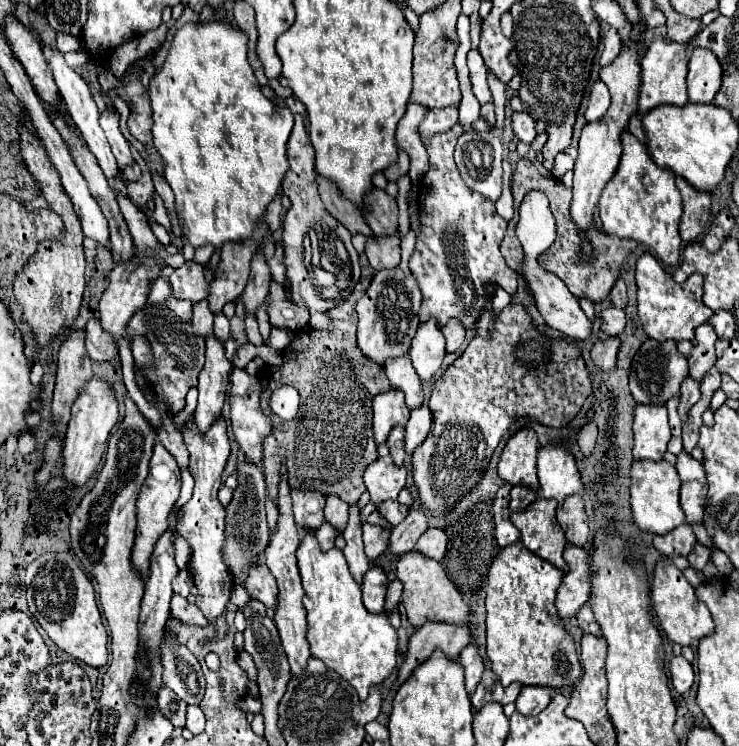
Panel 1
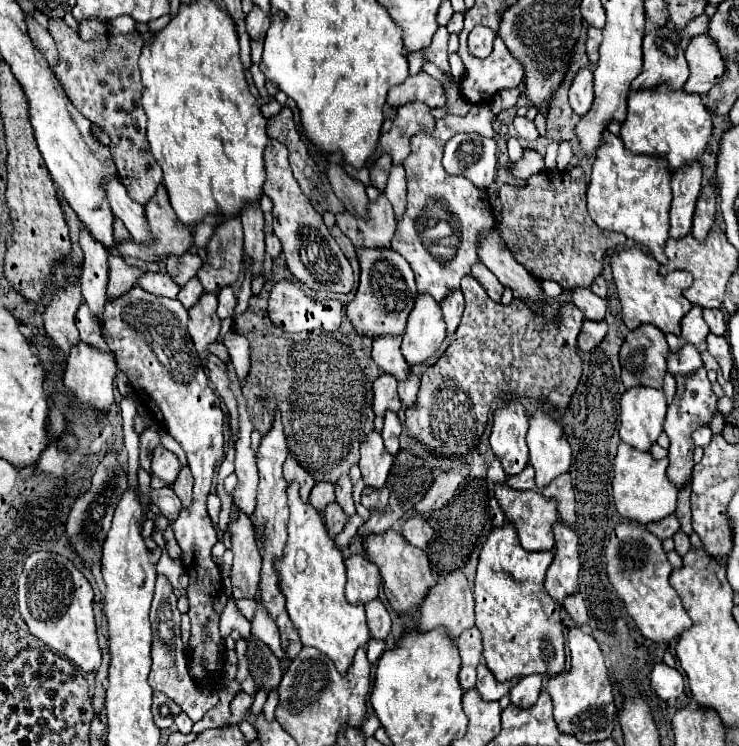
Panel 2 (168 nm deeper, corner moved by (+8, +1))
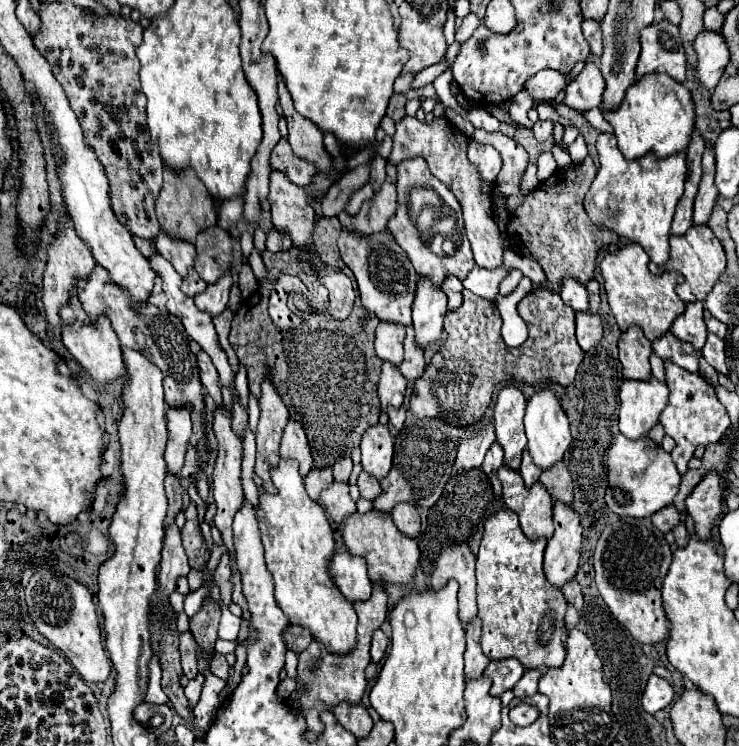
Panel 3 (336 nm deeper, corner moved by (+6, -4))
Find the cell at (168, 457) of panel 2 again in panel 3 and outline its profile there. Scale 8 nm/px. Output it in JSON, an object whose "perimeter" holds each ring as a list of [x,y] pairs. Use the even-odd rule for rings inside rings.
{"perimeter":[[[169,408],[167,426],[169,426],[169,440],[167,440],[167,450],[165,450],[165,462],[167,462],[169,472],[179,474],[183,468],[185,448],[191,438],[189,408]]]}

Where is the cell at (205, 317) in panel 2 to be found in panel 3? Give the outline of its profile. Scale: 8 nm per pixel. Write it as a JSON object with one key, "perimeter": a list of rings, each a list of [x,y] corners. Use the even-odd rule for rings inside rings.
{"perimeter":[[[231,274],[223,276],[223,280],[217,280],[215,284],[209,284],[205,292],[195,296],[195,304],[201,312],[207,312],[209,316],[219,316],[227,308],[229,300],[229,288],[231,288]]]}

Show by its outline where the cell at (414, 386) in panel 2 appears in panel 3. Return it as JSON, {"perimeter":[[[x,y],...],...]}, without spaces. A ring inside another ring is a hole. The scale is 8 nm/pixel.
{"perimeter":[[[411,326],[407,328],[407,338],[405,338],[405,360],[399,366],[403,378],[407,380],[407,384],[415,384],[423,370],[425,370],[425,360],[423,360],[423,348],[415,348],[415,338],[411,332]]]}

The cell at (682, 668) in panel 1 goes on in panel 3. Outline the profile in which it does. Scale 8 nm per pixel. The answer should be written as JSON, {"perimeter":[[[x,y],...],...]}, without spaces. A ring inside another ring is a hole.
{"perimeter":[[[651,674],[645,694],[643,694],[643,708],[649,714],[655,714],[657,710],[663,710],[665,706],[669,706],[675,698],[675,688],[673,684],[669,684],[665,678],[659,678],[655,674]]]}

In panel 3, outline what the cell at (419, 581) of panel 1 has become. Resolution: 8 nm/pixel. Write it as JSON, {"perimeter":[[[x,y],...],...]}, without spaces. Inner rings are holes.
{"perimeter":[[[367,512],[367,514],[353,514],[345,520],[343,526],[343,540],[345,546],[351,554],[355,556],[365,556],[367,560],[367,568],[369,568],[369,578],[375,584],[411,584],[415,580],[415,570],[419,566],[419,546],[413,538],[403,536],[389,514],[383,512]]]}

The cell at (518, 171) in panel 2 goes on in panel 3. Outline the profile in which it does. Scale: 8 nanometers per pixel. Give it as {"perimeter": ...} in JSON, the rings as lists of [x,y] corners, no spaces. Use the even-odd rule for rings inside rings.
{"perimeter":[[[475,130],[473,140],[495,146],[495,150],[503,158],[503,168],[497,176],[497,190],[503,196],[521,194],[521,180],[529,166],[529,154],[525,152],[525,148],[501,132],[489,134],[485,130]]]}

